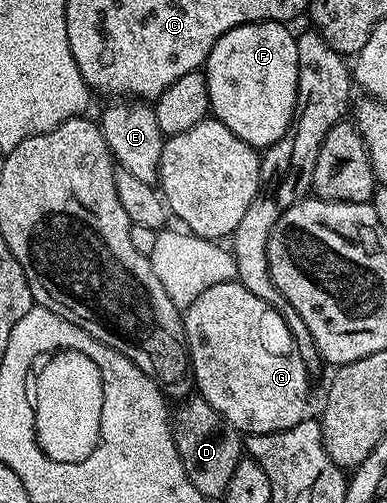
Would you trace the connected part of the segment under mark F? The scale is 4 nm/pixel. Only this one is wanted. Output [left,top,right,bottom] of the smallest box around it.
[206,22,298,152]

